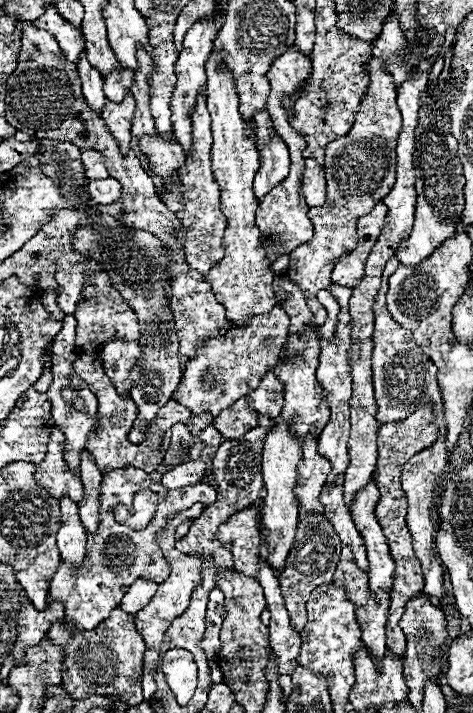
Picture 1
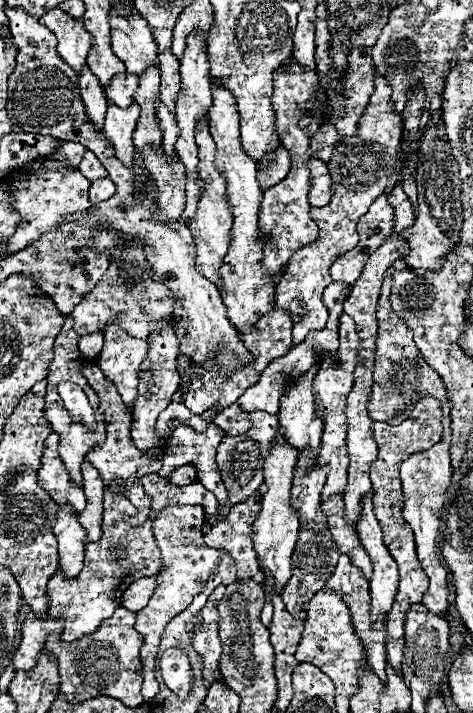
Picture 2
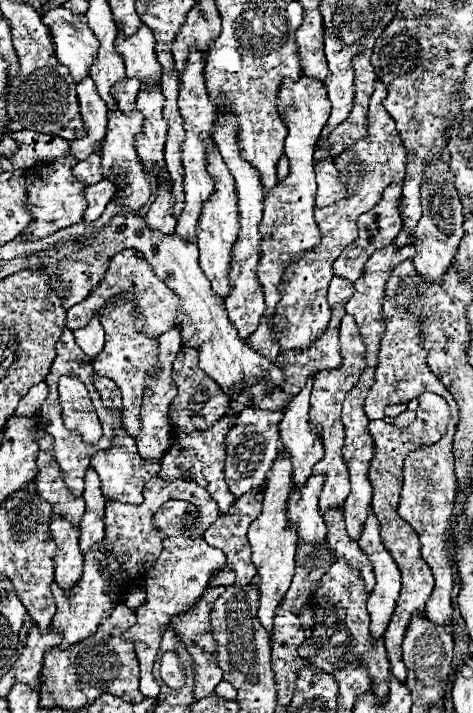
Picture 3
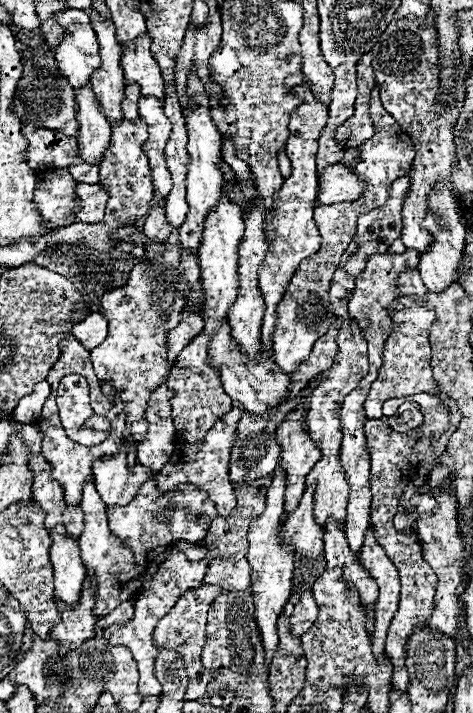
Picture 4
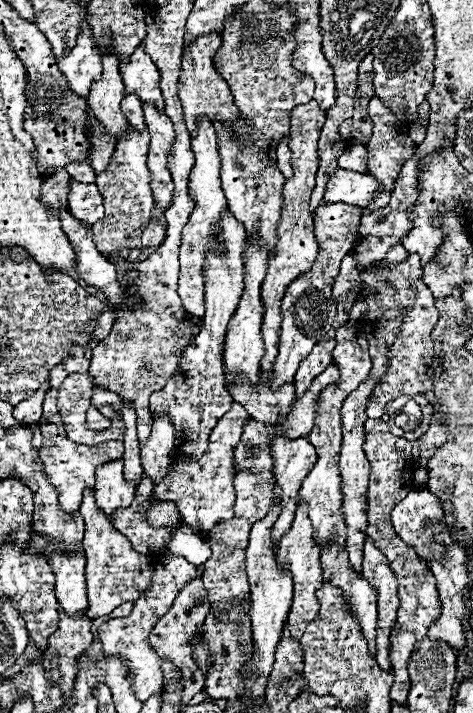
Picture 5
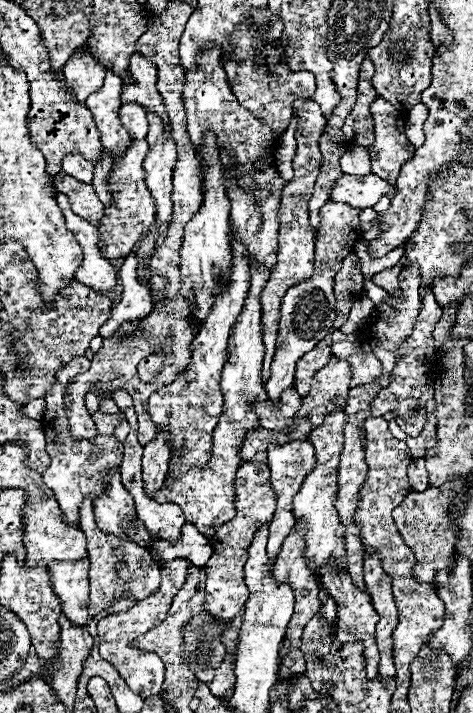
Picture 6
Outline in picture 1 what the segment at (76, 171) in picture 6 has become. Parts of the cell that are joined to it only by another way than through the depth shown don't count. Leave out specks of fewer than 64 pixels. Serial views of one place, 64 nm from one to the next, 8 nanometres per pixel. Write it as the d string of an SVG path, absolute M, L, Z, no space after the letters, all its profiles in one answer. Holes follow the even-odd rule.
M86 148L82 152L82 166L84 166L84 174L88 180L102 180L102 178L108 178L108 170L104 168L102 164L102 158L100 158L100 152L92 150L92 148Z

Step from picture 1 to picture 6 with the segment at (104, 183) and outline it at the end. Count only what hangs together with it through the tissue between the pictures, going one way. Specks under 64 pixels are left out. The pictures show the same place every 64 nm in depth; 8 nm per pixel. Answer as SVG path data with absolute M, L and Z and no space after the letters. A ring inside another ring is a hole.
M62 174L60 178L54 180L54 186L58 192L64 192L68 196L76 216L88 222L100 220L104 216L104 204L98 200L92 184L84 184L68 174Z

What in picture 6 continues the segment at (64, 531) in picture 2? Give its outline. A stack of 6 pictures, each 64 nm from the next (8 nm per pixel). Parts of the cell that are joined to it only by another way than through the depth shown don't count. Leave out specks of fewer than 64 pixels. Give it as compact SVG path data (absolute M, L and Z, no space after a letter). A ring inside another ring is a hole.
M88 560L52 562L48 566L52 590L62 600L62 614L74 626L86 626L88 616Z

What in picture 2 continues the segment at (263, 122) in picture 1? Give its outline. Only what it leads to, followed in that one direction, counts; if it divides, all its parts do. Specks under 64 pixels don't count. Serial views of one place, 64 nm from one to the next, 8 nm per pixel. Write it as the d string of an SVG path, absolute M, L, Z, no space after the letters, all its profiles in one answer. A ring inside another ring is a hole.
M278 148L268 160L268 168L258 170L258 182L260 182L262 190L284 180L288 176L288 170L290 170L290 156L284 148Z

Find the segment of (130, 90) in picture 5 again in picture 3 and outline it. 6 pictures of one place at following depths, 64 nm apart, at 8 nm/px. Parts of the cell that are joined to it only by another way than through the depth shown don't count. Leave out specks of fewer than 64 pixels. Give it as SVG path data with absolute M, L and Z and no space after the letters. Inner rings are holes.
M118 26L118 40L116 50L124 58L126 64L126 78L138 78L140 82L150 82L152 86L160 88L160 74L162 68L156 62L154 56L154 34L150 28L140 28L134 36L122 38L120 26Z

